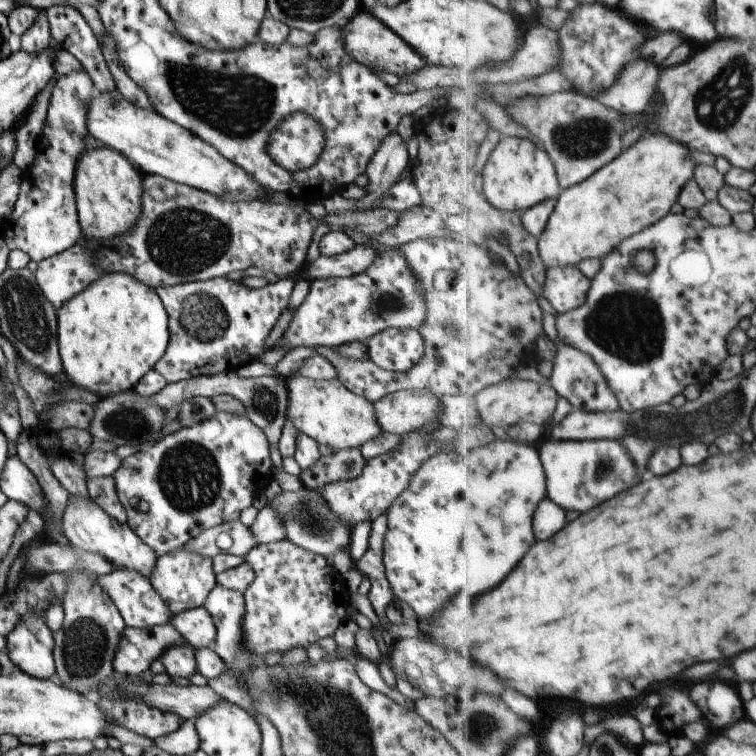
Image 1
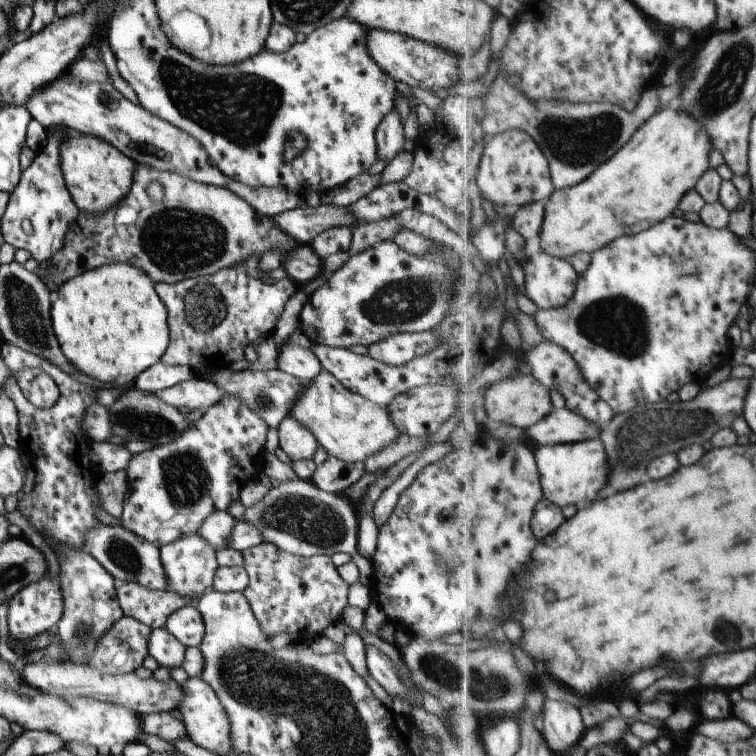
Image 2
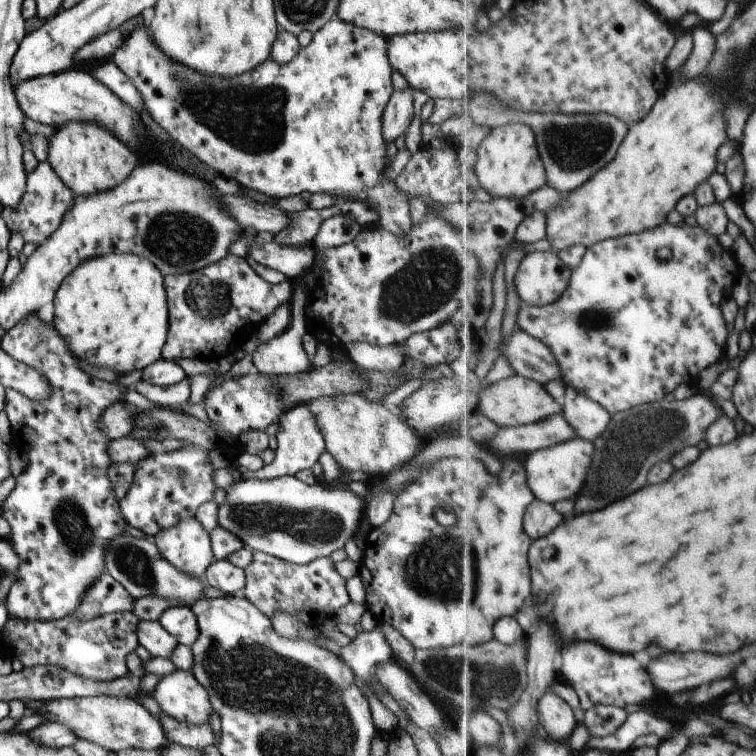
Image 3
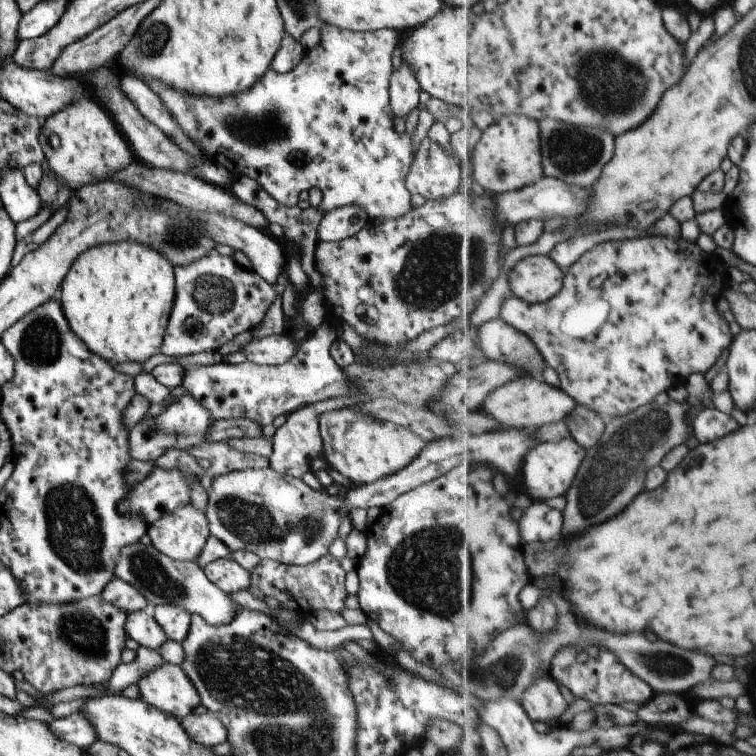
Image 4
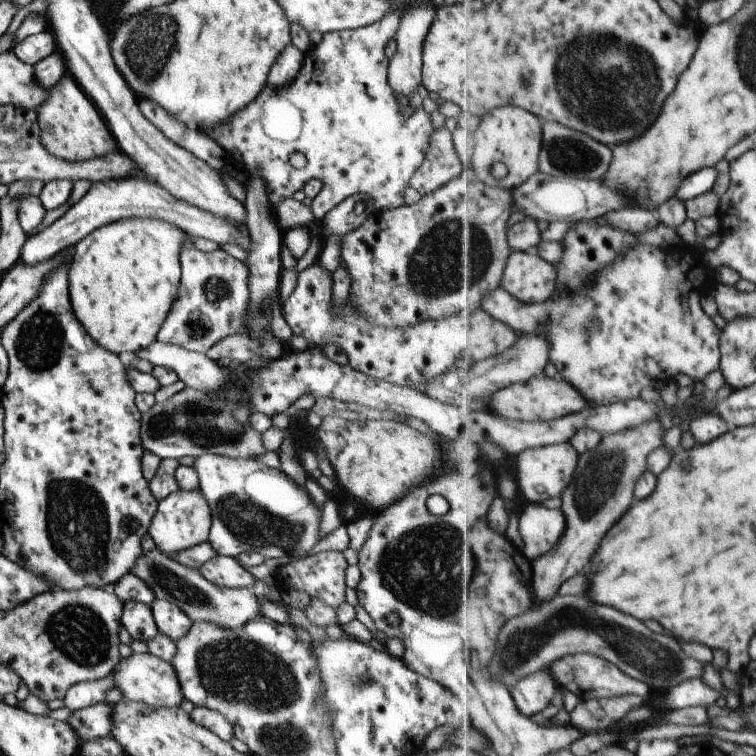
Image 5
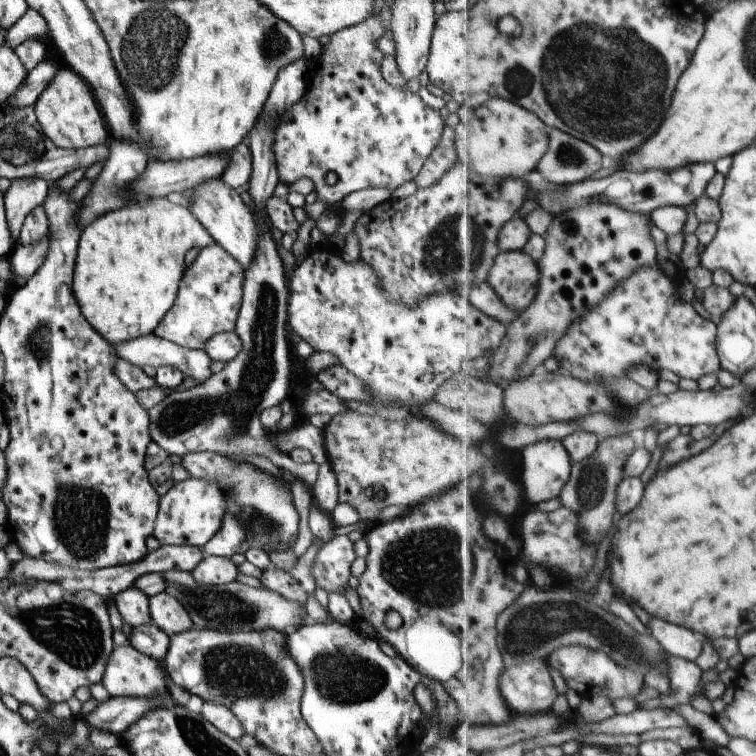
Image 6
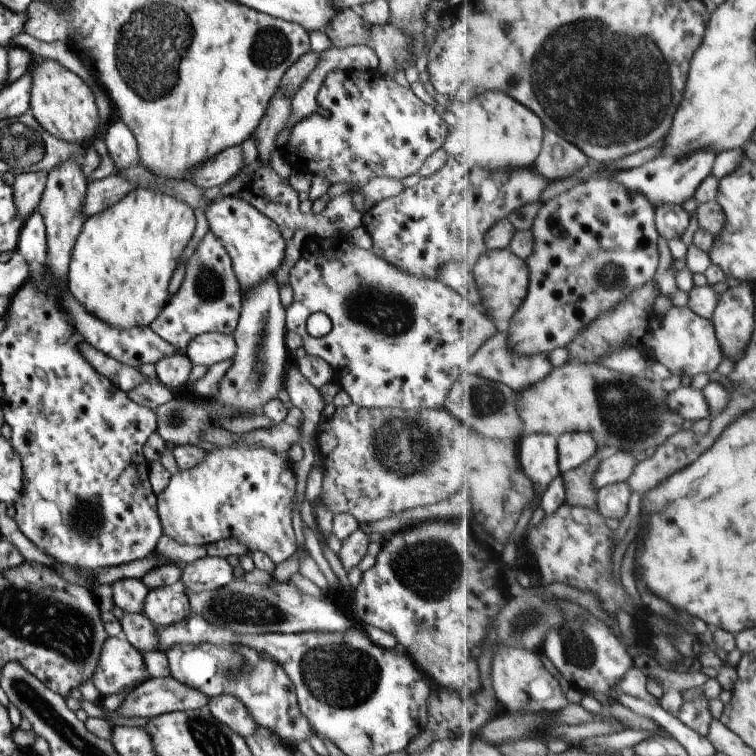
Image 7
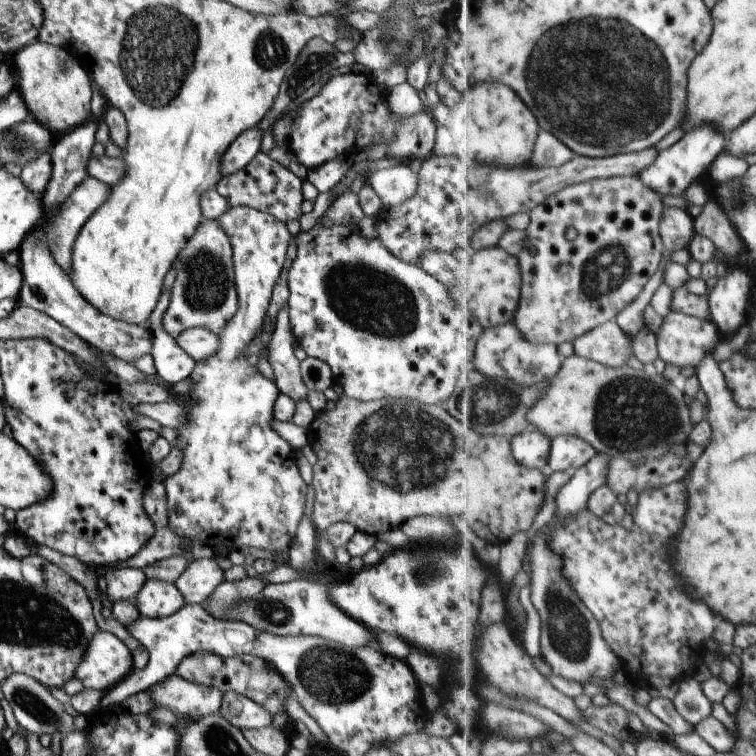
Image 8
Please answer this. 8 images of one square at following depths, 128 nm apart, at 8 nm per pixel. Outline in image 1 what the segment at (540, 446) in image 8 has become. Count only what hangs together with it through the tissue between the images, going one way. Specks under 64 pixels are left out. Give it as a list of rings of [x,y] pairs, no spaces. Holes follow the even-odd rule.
[[[548,438],[539,451],[547,476],[548,497],[565,510],[587,512],[631,488],[635,474],[639,474],[629,448],[617,439],[575,441]]]

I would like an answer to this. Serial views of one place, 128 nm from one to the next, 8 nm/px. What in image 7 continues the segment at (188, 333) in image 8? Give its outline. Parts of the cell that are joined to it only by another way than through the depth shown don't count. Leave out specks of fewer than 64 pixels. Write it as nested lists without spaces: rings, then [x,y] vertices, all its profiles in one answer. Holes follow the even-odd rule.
[[[206,332],[195,336],[183,351],[193,365],[211,366],[233,358],[236,351],[232,335]]]

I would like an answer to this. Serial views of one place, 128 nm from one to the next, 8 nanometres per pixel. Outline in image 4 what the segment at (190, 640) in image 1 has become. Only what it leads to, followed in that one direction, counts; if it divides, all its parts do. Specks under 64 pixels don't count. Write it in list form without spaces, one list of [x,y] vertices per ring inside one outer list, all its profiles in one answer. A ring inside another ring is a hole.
[[[173,604],[155,605],[149,609],[165,639],[179,643],[185,639],[190,628],[190,615],[184,609]]]

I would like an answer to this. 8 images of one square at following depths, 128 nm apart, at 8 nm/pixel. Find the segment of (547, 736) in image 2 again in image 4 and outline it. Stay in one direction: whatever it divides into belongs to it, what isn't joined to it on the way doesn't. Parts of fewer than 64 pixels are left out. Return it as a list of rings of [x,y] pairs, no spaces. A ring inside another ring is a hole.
[[[552,676],[541,677],[531,684],[521,704],[533,721],[541,721],[549,727],[561,725],[558,718],[569,706]]]

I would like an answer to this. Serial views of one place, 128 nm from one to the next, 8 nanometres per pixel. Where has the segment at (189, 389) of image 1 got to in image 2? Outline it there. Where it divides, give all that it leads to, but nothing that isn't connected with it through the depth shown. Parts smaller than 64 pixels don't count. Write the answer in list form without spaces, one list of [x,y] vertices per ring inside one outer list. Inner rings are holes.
[[[227,368],[217,371],[211,377],[205,374],[205,376],[201,376],[200,378],[213,383],[223,394],[226,393],[227,395],[238,397],[252,412],[255,412],[265,422],[268,428],[276,428],[285,416],[290,415],[291,406],[304,393],[305,386],[309,384],[307,380],[299,381],[297,378],[276,368],[255,372],[248,369],[233,372]]]

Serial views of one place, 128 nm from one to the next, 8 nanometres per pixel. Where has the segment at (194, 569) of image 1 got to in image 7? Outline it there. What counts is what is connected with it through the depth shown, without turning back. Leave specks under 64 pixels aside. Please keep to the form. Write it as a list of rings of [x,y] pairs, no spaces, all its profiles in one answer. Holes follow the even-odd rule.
[[[215,446],[189,470],[170,475],[165,490],[156,494],[161,532],[184,545],[205,546],[221,538],[235,538],[249,552],[266,554],[273,564],[291,558],[296,551],[291,527],[291,500],[295,478],[291,464],[264,448]]]

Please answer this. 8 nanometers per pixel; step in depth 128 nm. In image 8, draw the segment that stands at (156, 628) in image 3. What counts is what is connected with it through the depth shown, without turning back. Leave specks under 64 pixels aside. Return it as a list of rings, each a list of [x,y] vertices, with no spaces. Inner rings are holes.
[[[107,568],[103,574],[106,598],[112,602],[133,601],[145,582],[145,575],[138,568]]]

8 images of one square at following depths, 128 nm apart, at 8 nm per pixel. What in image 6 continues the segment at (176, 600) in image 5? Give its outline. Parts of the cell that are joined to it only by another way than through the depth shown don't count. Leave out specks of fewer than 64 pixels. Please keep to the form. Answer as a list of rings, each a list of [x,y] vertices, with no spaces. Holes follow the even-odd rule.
[[[167,570],[159,572],[165,580],[163,592],[170,594],[188,612],[194,627],[221,631],[237,630],[277,630],[287,634],[298,628],[302,623],[310,622],[305,607],[283,598],[281,594],[266,588],[253,588],[241,584],[235,580],[224,585],[198,584],[193,580],[190,572],[179,570]]]

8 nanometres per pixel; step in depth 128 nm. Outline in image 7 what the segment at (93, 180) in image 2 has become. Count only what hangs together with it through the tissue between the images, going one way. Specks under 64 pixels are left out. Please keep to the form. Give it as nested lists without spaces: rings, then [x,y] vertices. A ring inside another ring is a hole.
[[[33,56],[28,72],[31,74],[29,109],[41,128],[63,142],[90,144],[99,126],[94,96],[85,82],[61,64],[38,56]]]

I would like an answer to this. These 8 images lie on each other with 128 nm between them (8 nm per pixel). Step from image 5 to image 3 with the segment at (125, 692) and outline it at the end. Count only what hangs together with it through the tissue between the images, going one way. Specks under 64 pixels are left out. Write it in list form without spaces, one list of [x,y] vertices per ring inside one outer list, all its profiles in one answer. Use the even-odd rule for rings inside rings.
[[[175,669],[169,675],[159,677],[159,682],[149,693],[149,697],[159,705],[163,715],[179,722],[207,723],[212,711],[205,690],[195,681],[189,671]]]

